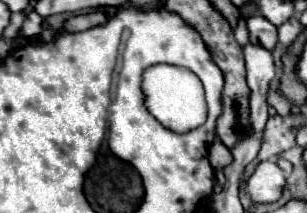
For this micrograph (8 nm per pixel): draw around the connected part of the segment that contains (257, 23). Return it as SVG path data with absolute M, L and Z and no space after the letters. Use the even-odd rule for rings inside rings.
M253 16L246 20L249 31L249 40L253 44L261 44L272 51L278 42L277 27L265 18L265 16Z

